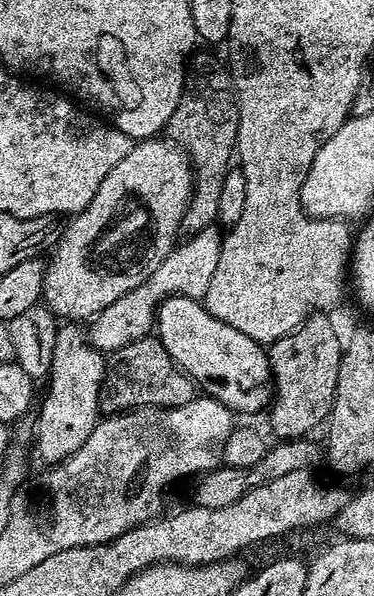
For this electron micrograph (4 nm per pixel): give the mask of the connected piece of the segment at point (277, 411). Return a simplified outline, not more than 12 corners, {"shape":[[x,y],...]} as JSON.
{"shape":[[321,311],[270,344],[279,439],[333,409],[343,341]]}

